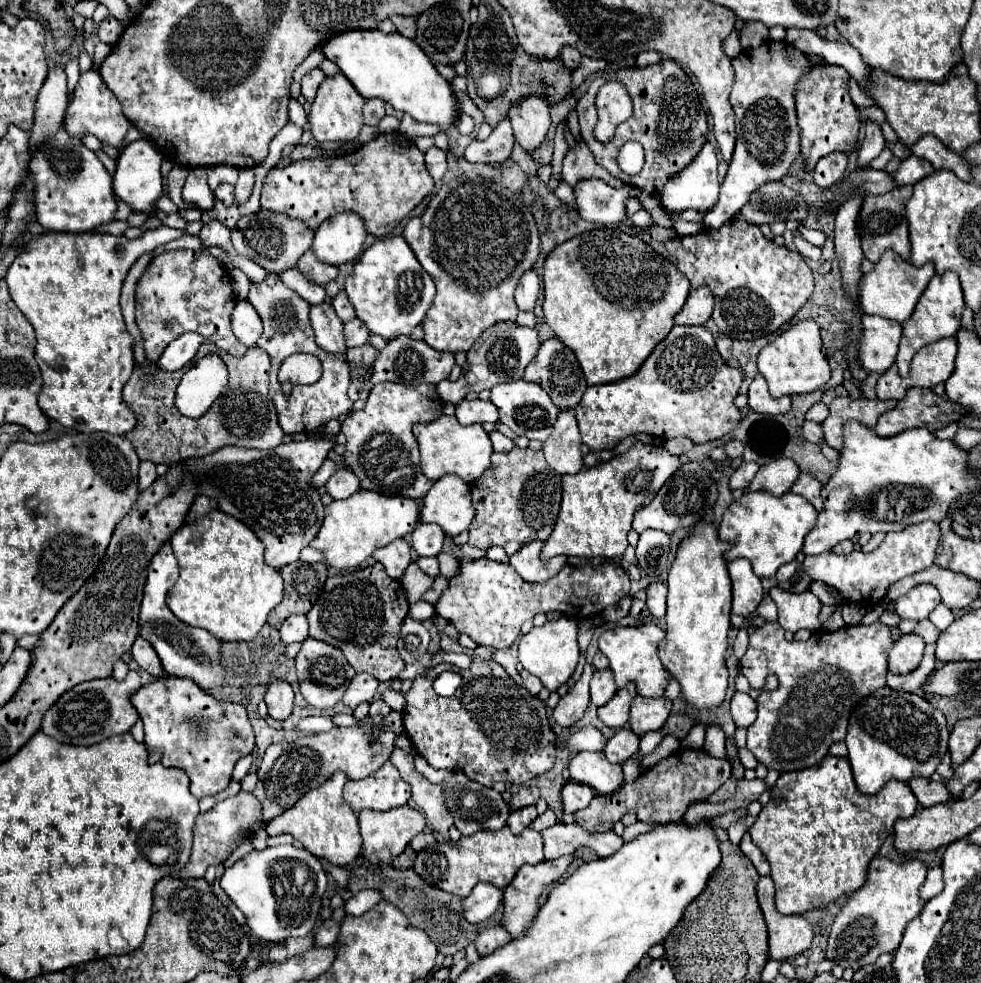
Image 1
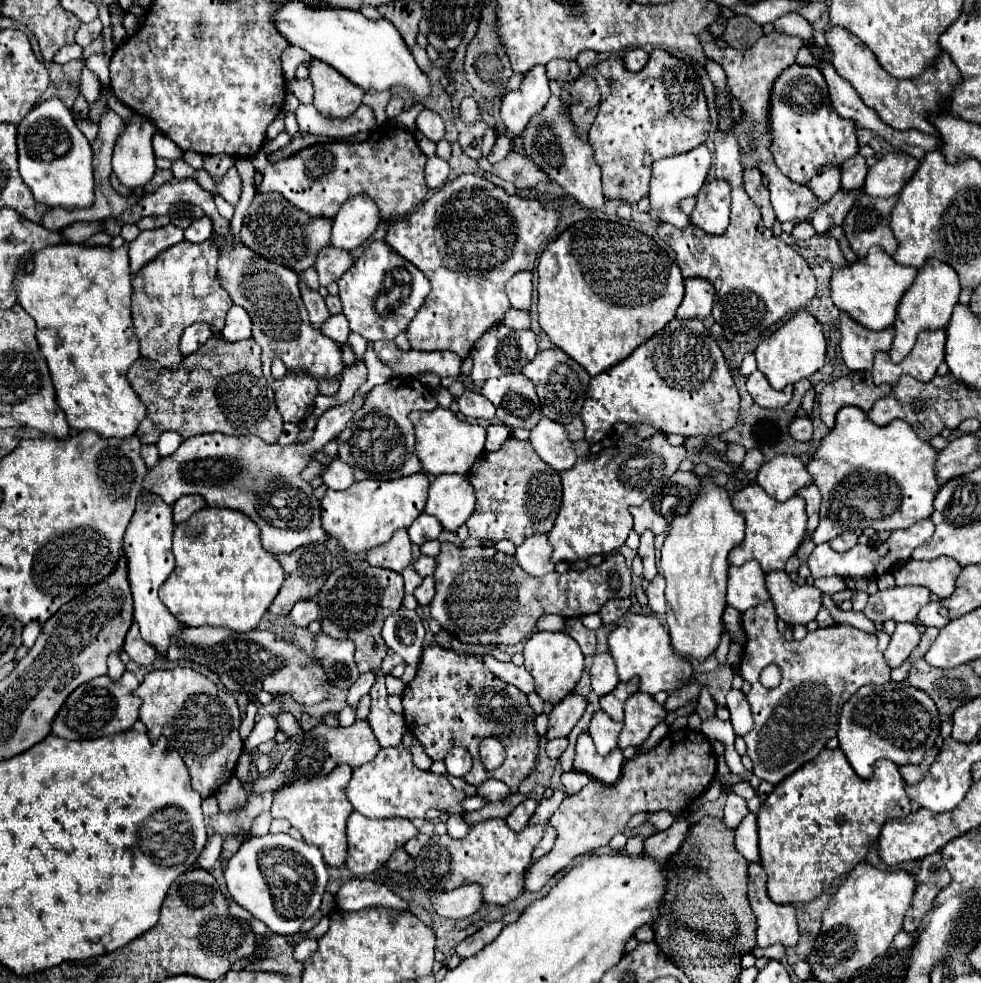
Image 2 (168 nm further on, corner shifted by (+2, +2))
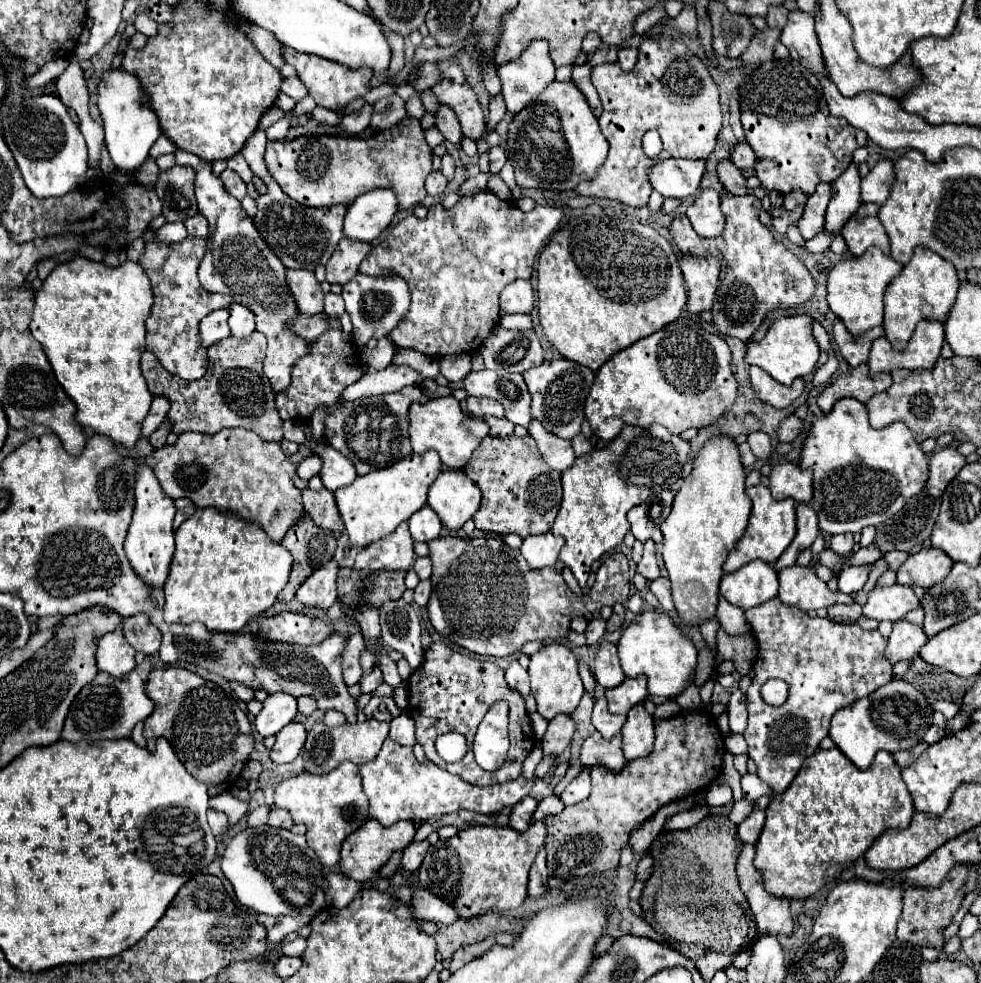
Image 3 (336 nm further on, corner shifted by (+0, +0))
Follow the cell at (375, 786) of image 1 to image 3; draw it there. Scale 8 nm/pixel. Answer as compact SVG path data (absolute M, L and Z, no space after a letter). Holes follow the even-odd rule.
M387 739L379 751L379 755L371 761L361 765L361 779L363 779L363 791L369 797L369 815L373 819L379 819L379 823L383 825L393 825L401 819L411 819L411 821L427 821L435 815L445 815L445 813L455 813L461 809L469 809L475 813L497 813L507 805L517 805L525 795L529 795L533 781L525 781L523 777L511 781L511 783L503 783L503 785L491 785L491 787L471 787L469 783L465 783L461 777L447 773L441 767L435 767L435 763L427 761L427 763L419 763L413 755L411 747L403 747L399 743L395 743L393 739Z

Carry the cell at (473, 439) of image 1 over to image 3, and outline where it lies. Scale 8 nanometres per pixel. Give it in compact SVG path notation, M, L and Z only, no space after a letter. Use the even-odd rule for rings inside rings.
M437 397L437 399L429 399L423 405L413 403L409 407L409 419L411 419L409 437L411 437L413 453L423 455L425 451L433 449L439 453L441 463L449 469L463 469L471 459L471 453L479 447L481 439L489 435L487 423L463 413L455 397Z

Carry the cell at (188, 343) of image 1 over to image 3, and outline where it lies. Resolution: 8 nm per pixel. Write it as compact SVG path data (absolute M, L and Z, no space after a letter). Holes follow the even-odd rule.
M213 311L207 317L201 319L199 323L199 341L203 347L209 347L211 343L217 343L225 337L229 337L229 327L227 327L227 317L229 311Z

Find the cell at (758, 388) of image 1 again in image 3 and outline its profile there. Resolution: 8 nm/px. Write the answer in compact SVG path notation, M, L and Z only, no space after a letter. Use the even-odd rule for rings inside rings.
M751 367L749 375L751 375L751 387L759 395L759 399L763 399L763 403L773 405L775 409L789 407L805 389L803 379L795 379L793 385L785 387L777 383L771 375L767 375L761 367Z

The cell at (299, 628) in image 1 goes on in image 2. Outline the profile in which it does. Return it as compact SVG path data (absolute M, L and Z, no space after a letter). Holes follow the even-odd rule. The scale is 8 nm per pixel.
M311 597L311 599L301 599L293 605L291 609L291 617L295 621L297 627L307 627L311 621L319 619L321 615L321 605L319 605L319 597Z

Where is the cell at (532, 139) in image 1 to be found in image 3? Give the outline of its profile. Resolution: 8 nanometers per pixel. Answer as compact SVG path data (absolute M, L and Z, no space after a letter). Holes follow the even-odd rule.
M547 41L531 43L517 61L499 67L497 75L503 85L507 113L515 117L555 79L555 65L549 57Z

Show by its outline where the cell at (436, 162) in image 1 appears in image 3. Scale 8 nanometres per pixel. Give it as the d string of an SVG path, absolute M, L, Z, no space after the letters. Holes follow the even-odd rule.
M431 171L429 177L427 177L427 181L425 181L425 189L427 189L427 193L433 195L433 197L441 197L443 191L445 191L445 187L447 187L447 179L445 179L445 175L443 175L441 171Z

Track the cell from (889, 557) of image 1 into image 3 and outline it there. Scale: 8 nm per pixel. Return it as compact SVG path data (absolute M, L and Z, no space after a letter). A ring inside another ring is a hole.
M825 547L825 549L819 553L821 565L827 567L827 569L831 569L835 575L839 575L839 573L845 569L845 565L849 565L851 557L853 557L853 551L847 553L847 555L837 555L837 553L833 553L829 547Z

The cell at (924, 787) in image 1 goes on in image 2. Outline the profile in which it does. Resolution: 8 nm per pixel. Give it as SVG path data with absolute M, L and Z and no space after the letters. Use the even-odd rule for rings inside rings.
M933 746L927 753L920 765L905 765L905 767L899 767L901 769L901 775L903 775L903 779L905 779L905 783L907 785L915 785L915 783L919 783L921 779L923 779L923 775L927 774L929 771L929 767L931 767L932 763L935 761L938 750L935 746Z

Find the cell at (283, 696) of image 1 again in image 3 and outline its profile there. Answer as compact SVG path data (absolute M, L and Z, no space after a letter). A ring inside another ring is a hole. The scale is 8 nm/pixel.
M291 721L277 733L277 743L271 749L273 763L289 763L293 761L305 743L305 725L301 721Z

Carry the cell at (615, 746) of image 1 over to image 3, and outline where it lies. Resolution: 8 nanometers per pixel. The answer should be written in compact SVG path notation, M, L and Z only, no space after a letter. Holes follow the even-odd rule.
M599 697L595 707L593 707L593 717L591 717L595 729L603 735L603 739L611 739L613 735L617 735L625 723L625 717L623 715L615 715L615 713L609 713L607 709L607 699L605 697Z

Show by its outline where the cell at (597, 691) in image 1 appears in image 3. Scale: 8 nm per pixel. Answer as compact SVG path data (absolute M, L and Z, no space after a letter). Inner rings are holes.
M603 641L599 645L599 651L593 661L593 675L597 685L601 685L603 689L613 689L625 681L625 673L617 657L617 647L613 643Z

